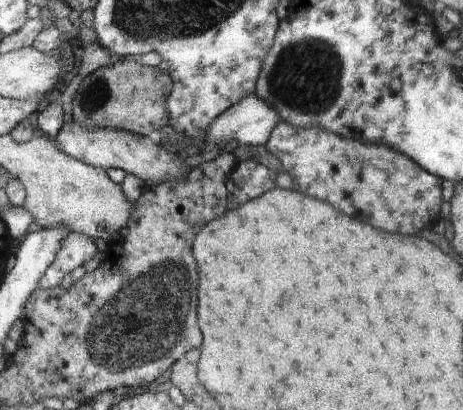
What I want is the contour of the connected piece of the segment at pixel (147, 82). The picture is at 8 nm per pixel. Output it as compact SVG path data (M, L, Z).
M126 58L124 61L115 62L112 66L99 68L79 84L73 96L73 122L85 129L116 129L128 131L135 135L149 137L149 132L168 127L168 110L165 109L168 97L172 91L172 78L167 72L160 71L157 67L145 67L138 64L135 58Z

